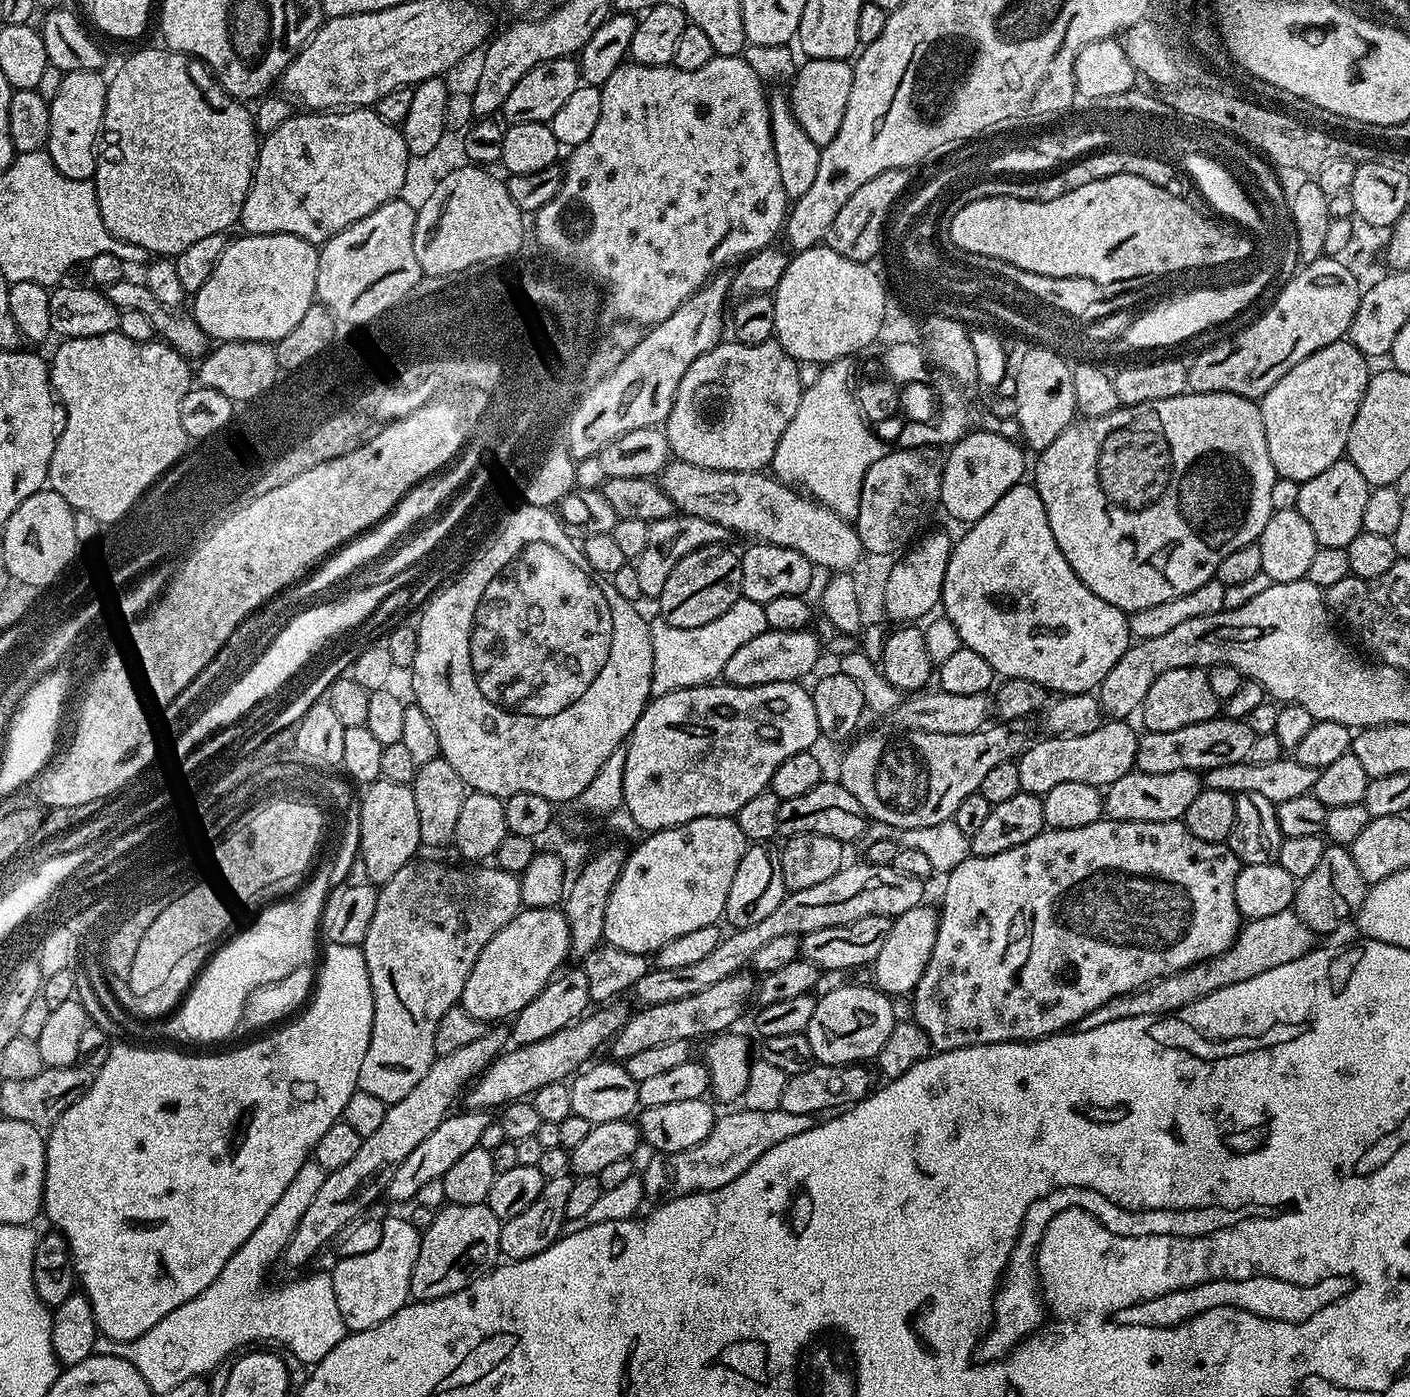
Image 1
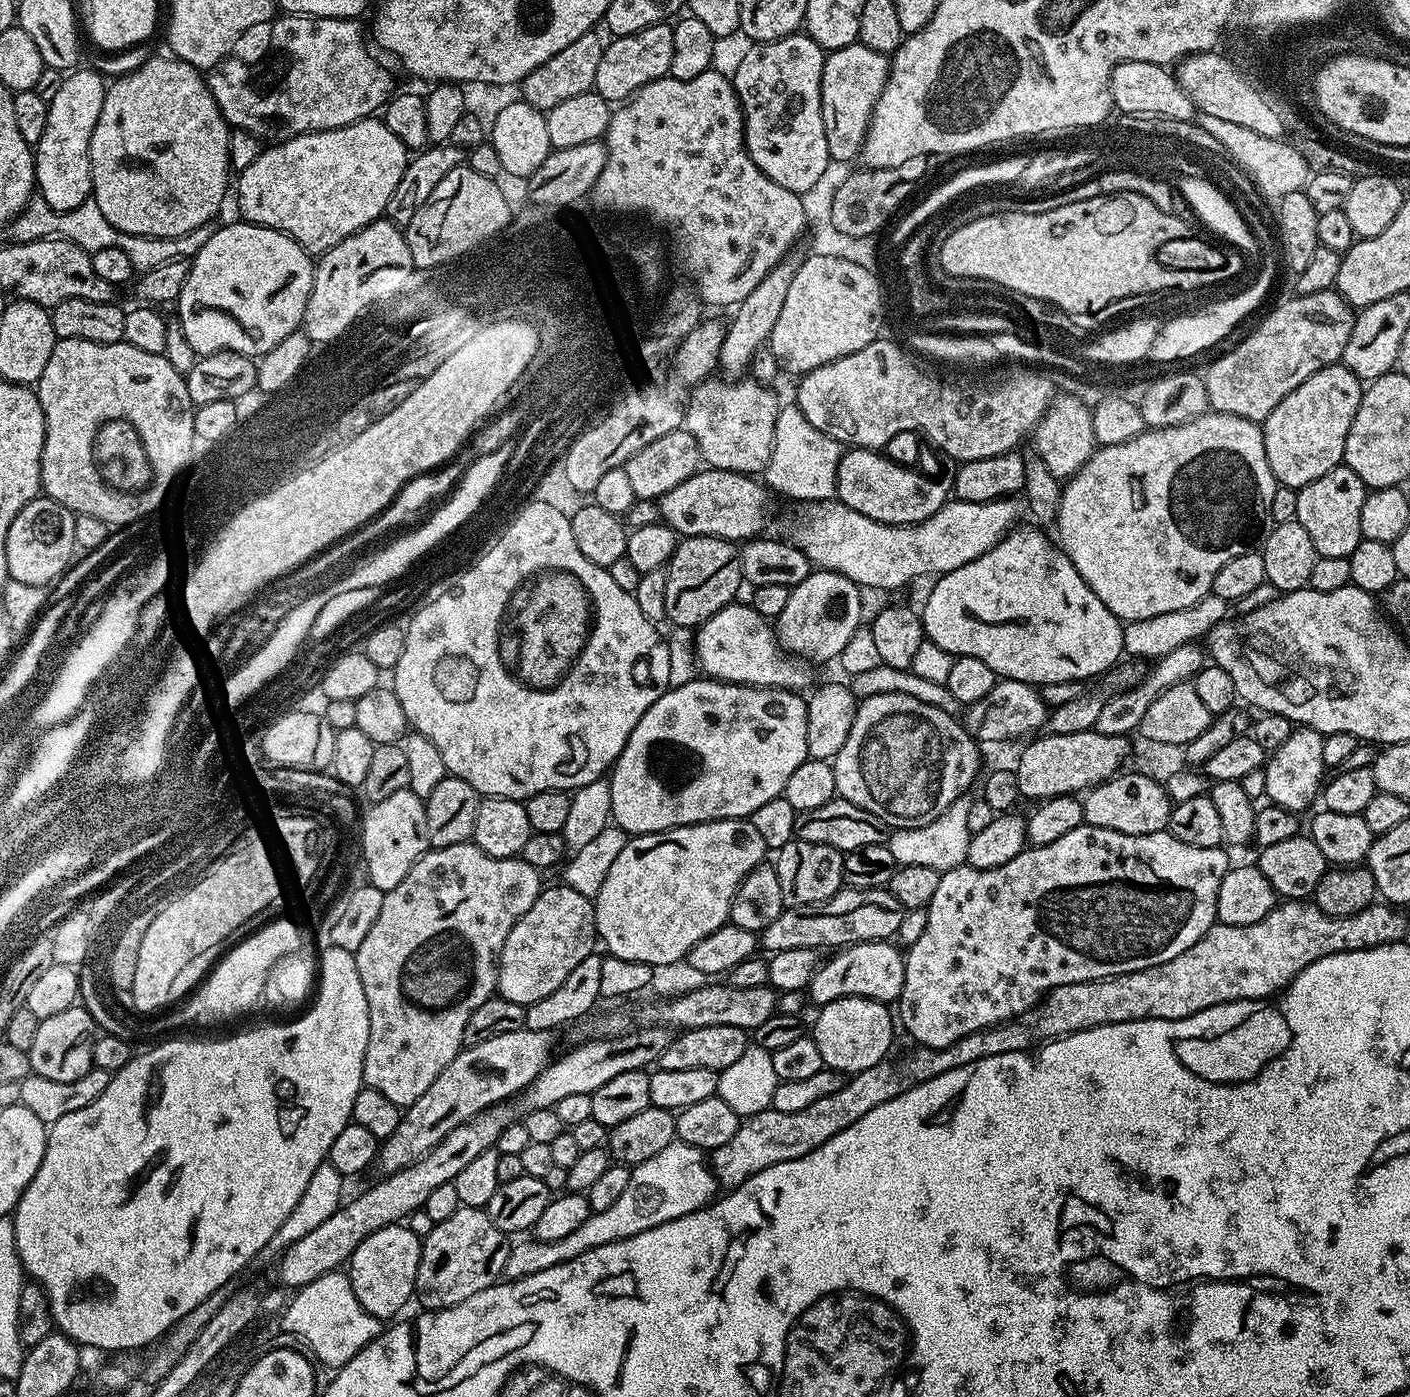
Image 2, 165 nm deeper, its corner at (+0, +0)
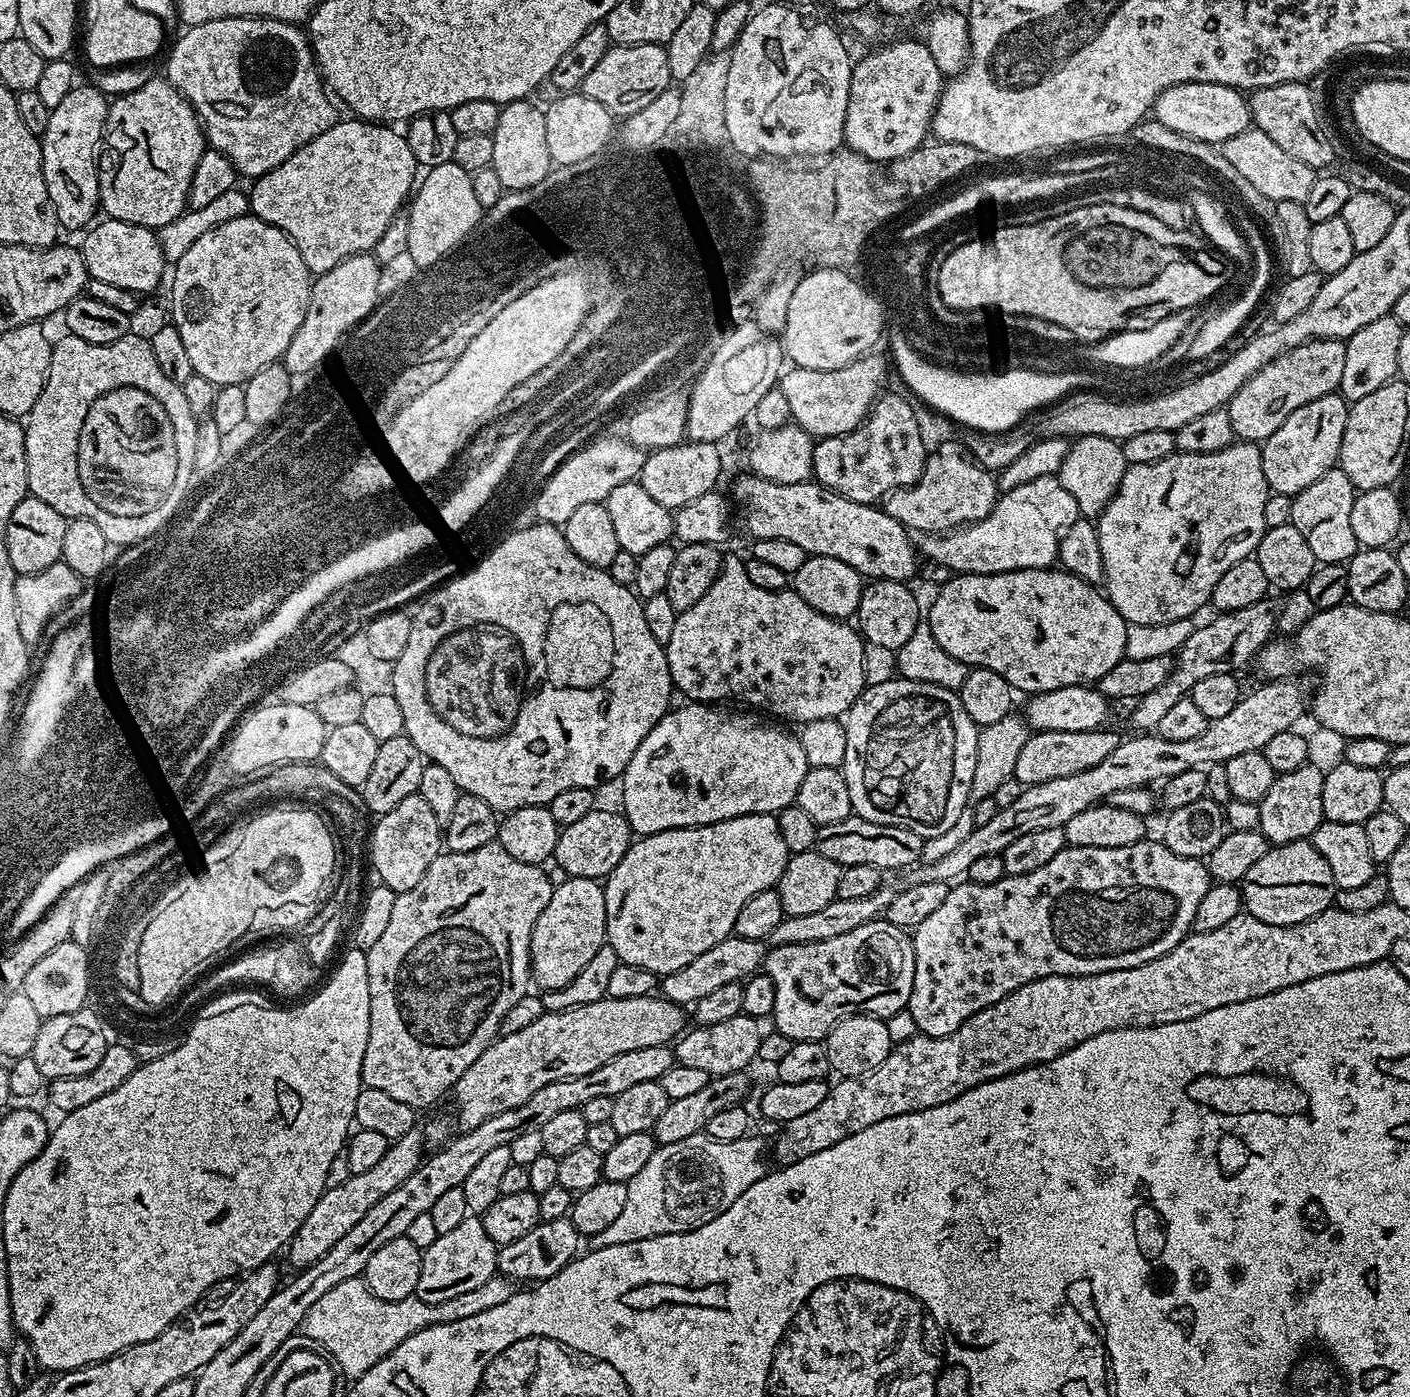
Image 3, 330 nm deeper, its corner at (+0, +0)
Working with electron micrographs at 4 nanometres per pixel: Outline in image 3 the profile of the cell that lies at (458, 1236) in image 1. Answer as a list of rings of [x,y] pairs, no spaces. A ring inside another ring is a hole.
[[[470,1214],[462,1218],[456,1229],[442,1234],[434,1242],[434,1246],[423,1249],[422,1274],[418,1274],[416,1297],[423,1304],[446,1302],[450,1298],[458,1298],[458,1294],[466,1294],[482,1286],[491,1276],[497,1275],[496,1253],[498,1246],[486,1234],[486,1226],[479,1215]]]

